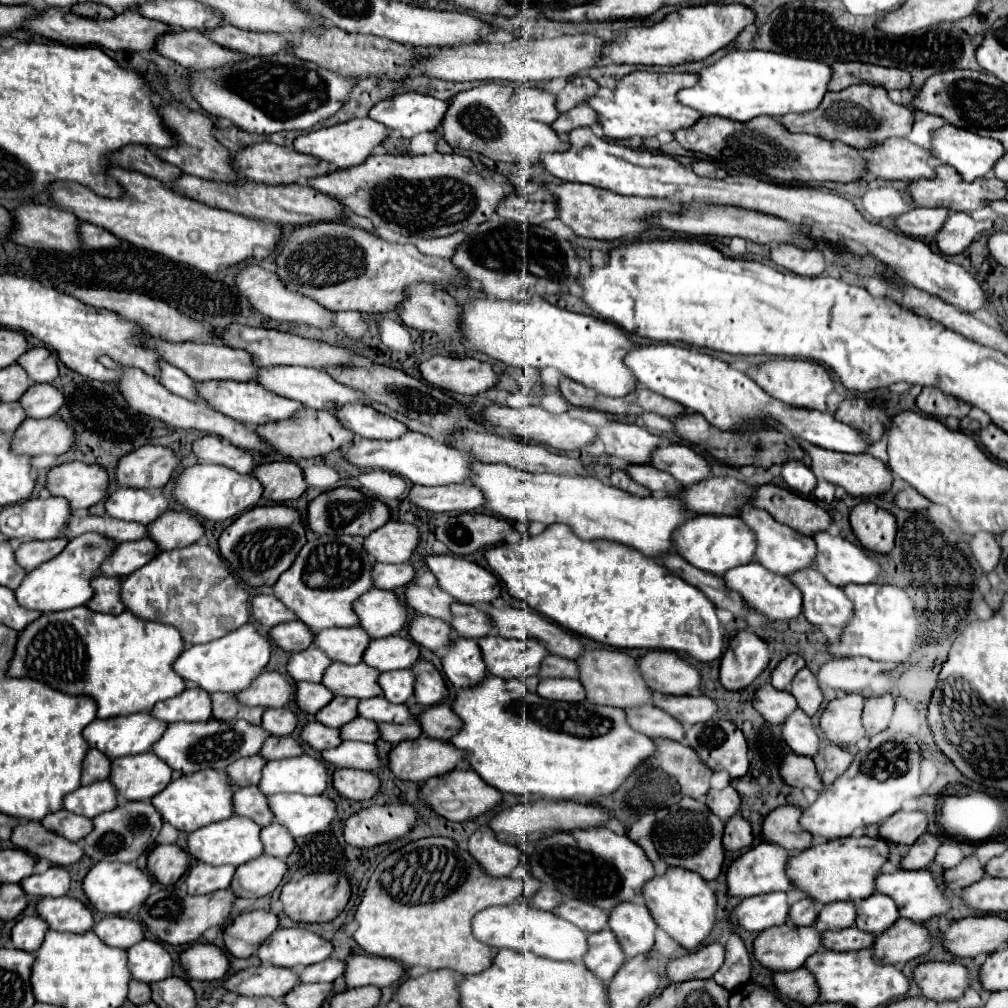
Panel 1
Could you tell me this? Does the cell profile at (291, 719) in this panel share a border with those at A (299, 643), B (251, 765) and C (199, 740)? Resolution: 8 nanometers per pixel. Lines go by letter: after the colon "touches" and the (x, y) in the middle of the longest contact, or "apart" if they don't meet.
A: apart
B: apart
C: touches (265, 729)

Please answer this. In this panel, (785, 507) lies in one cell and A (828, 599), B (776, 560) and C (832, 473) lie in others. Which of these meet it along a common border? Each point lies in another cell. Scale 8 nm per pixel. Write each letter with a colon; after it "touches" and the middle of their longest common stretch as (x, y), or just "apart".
A: apart
B: touches (779, 520)
C: apart

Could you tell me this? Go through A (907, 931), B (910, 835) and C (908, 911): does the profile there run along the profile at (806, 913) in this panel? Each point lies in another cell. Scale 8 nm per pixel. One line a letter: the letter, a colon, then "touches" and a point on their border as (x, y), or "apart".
A: apart
B: apart
C: apart

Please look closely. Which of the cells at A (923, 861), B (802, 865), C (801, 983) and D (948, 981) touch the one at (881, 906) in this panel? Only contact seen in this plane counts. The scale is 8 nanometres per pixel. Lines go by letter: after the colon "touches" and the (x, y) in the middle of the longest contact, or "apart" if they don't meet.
A: apart
B: touches (866, 898)
C: apart
D: apart

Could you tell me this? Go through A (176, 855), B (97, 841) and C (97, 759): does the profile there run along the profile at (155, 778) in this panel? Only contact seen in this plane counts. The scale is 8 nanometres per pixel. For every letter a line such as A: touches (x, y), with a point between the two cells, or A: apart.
A: apart
B: touches (136, 800)
C: touches (110, 769)

